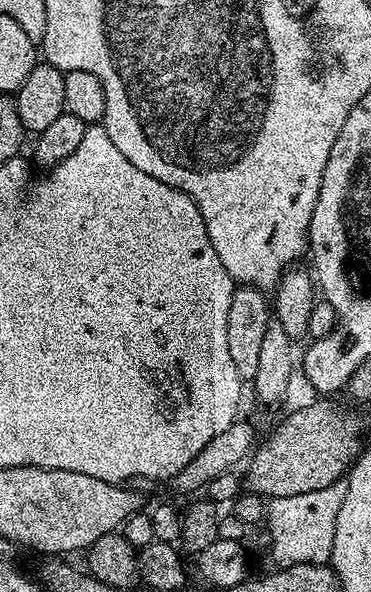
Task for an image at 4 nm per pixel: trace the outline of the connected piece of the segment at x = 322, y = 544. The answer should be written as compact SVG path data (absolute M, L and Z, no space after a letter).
M341 481L330 484L326 489L314 489L312 493L298 493L294 497L267 500L268 543L272 546L272 559L277 568L303 563L320 565L329 558L338 509L342 501L346 501L347 488L347 482Z

